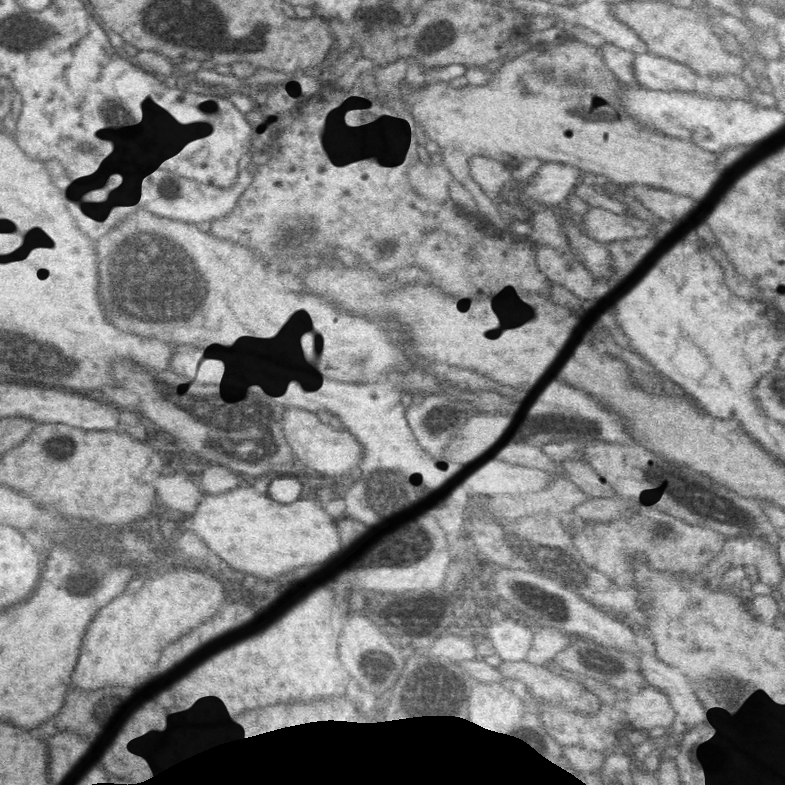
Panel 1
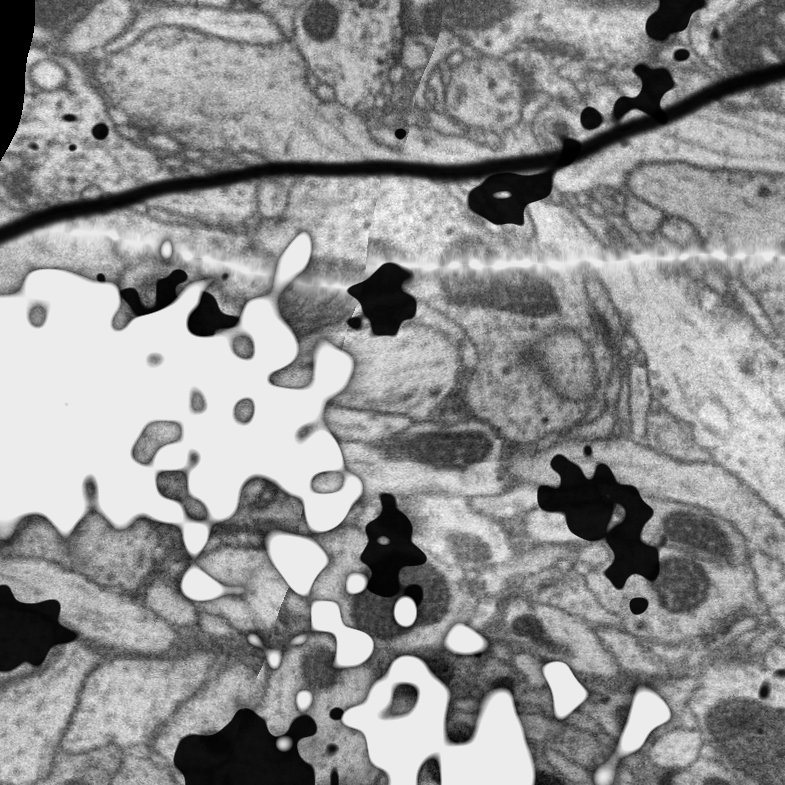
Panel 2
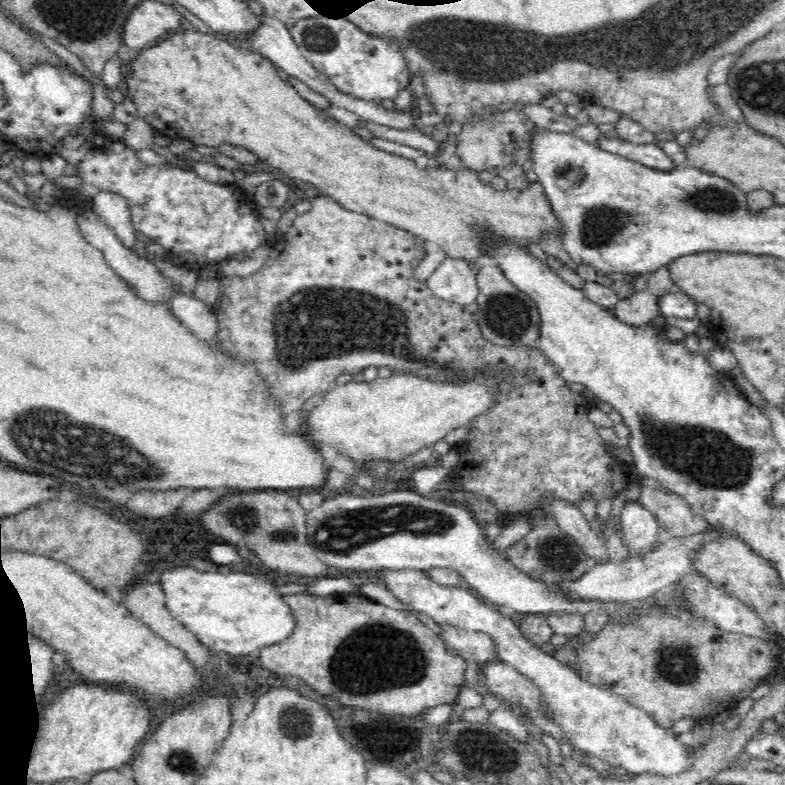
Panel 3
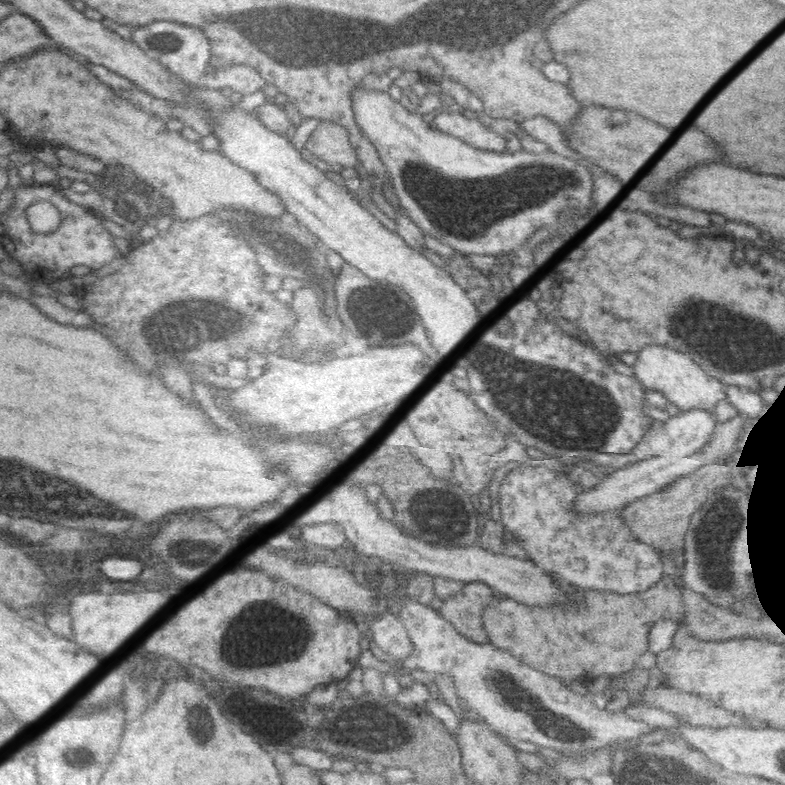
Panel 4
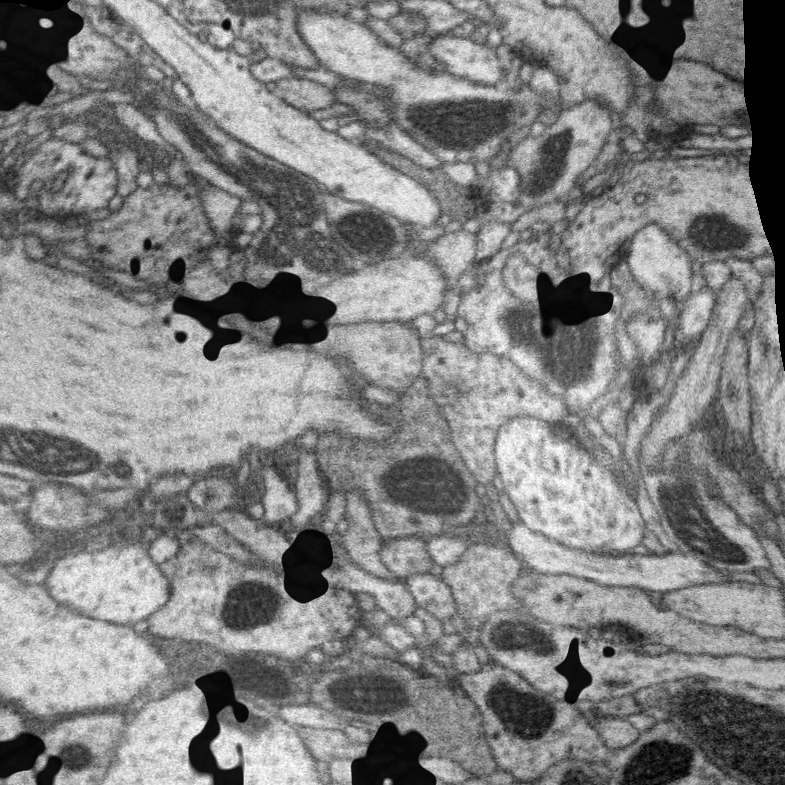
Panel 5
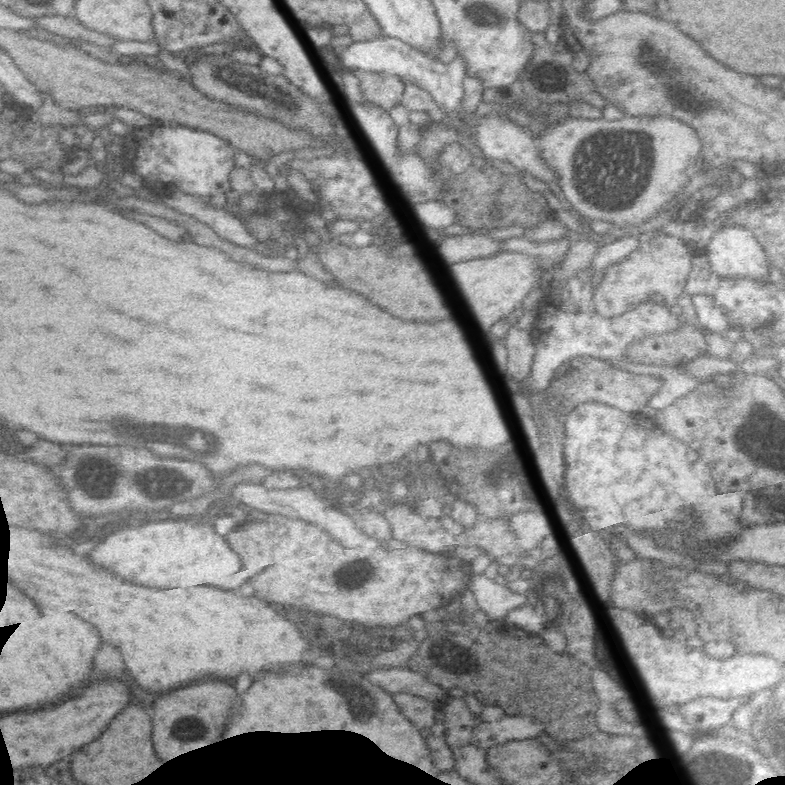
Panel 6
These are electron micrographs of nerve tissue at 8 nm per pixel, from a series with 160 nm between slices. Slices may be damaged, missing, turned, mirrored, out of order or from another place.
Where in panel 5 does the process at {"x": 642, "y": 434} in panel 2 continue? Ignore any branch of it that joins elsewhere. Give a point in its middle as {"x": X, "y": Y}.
{"x": 555, "y": 485}

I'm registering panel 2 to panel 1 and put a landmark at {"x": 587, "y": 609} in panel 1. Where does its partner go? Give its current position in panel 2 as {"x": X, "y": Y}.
{"x": 607, "y": 651}

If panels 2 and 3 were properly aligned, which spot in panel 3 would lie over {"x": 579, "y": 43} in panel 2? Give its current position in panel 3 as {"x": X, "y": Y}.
{"x": 602, "y": 90}

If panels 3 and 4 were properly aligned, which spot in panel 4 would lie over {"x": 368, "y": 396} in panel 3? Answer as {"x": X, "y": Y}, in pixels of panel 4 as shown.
{"x": 249, "y": 393}

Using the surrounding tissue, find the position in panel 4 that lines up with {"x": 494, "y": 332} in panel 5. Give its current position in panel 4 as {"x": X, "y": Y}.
{"x": 484, "y": 378}

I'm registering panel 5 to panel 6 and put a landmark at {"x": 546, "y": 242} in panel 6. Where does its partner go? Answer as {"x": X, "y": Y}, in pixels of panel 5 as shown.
{"x": 483, "y": 247}

